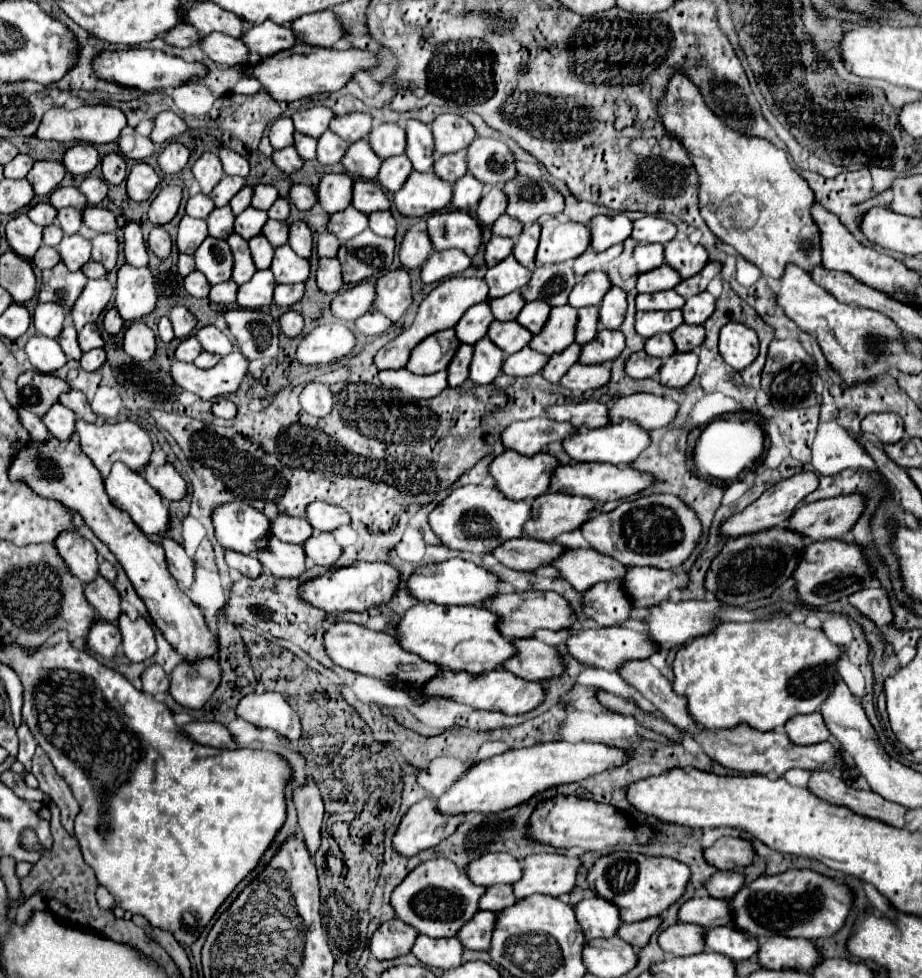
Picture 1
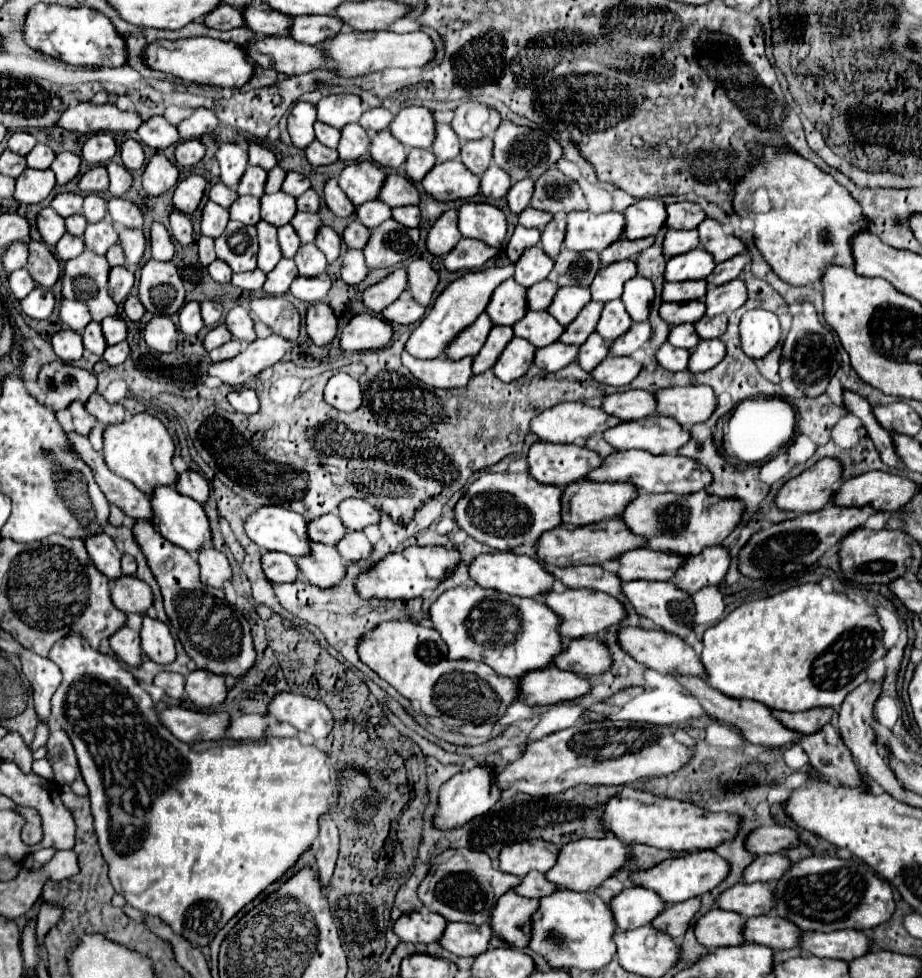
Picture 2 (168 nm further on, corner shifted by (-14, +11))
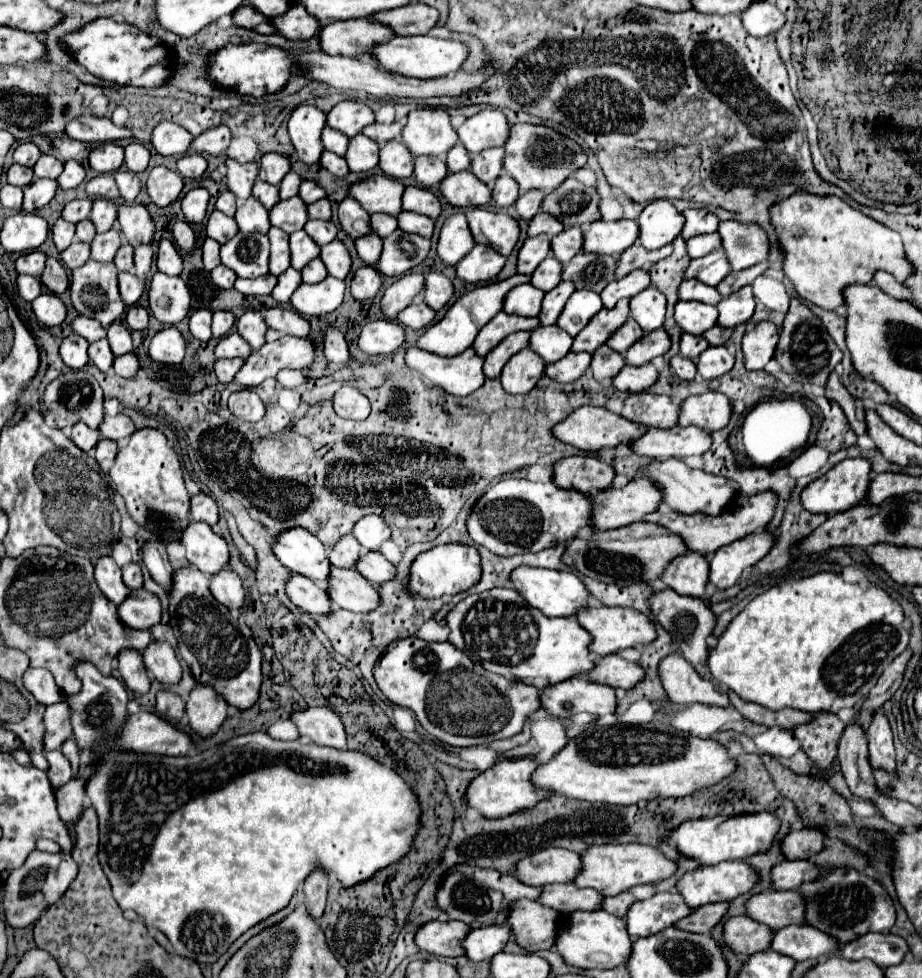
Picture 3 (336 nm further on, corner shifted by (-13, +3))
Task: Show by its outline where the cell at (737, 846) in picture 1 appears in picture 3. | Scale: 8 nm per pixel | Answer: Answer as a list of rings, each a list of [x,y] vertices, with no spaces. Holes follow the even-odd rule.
[[[801,828],[791,830],[787,838],[783,840],[781,848],[785,858],[797,860],[797,858],[811,858],[819,854],[825,848],[825,832],[819,828]]]

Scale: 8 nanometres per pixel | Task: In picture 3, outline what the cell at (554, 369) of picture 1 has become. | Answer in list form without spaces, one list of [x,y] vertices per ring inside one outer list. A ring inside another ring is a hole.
[[[601,346],[595,354],[593,354],[593,362],[591,362],[591,370],[595,380],[603,382],[603,380],[611,380],[613,376],[617,376],[617,372],[625,366],[625,360],[621,354],[613,352],[609,346]]]

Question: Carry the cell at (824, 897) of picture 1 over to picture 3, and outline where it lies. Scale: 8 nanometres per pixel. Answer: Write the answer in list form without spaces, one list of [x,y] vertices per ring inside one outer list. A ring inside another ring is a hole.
[[[837,868],[829,872],[825,878],[817,882],[807,882],[799,888],[807,904],[807,924],[815,926],[821,932],[827,932],[847,944],[857,936],[865,936],[867,932],[889,932],[895,924],[895,906],[885,888],[865,874],[859,874],[855,868]]]

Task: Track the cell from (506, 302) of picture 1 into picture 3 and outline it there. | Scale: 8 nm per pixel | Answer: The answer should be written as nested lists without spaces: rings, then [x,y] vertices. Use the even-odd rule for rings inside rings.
[[[559,282],[553,290],[549,290],[549,294],[545,294],[543,306],[539,312],[539,320],[543,326],[551,326],[557,322],[557,316],[563,312],[563,308],[565,308],[565,304],[573,292],[575,292],[573,284]]]

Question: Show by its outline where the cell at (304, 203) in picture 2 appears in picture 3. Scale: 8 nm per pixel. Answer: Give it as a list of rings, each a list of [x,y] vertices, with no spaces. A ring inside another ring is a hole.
[[[329,198],[317,200],[309,204],[309,218],[319,218],[319,220],[331,220],[331,202]]]

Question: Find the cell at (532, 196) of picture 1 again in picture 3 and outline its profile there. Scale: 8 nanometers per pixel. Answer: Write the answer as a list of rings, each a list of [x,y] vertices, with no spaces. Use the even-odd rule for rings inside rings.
[[[567,178],[557,190],[549,192],[541,210],[553,214],[557,220],[569,226],[591,224],[601,218],[597,190],[581,184],[575,178]]]

